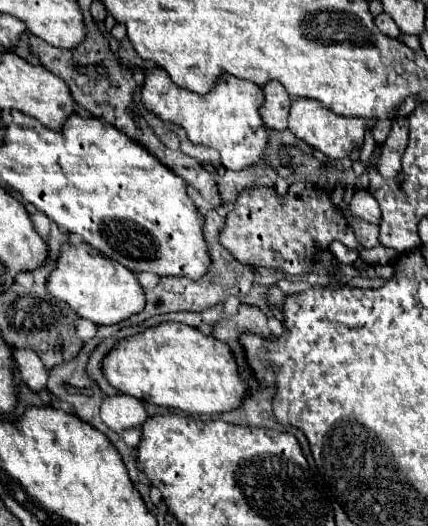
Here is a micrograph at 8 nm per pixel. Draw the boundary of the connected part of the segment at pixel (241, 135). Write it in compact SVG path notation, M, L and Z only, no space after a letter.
M128 67L128 71L144 75L144 85L140 91L140 101L144 107L160 121L172 127L182 127L194 145L216 149L226 169L242 171L246 165L256 163L262 157L268 135L258 115L258 105L262 101L258 85L232 77L230 73L222 73L222 77L218 77L216 85L206 95L198 95L186 89L178 89L158 67Z

